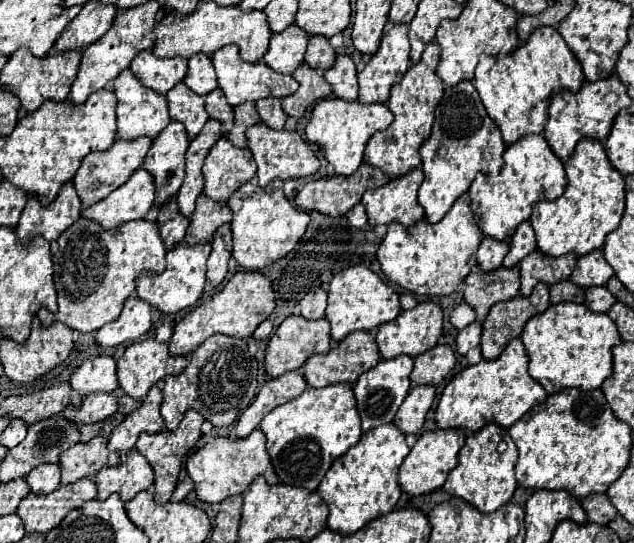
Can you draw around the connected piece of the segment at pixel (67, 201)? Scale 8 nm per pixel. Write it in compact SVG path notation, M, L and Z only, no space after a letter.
M65 182L61 186L61 194L49 206L41 206L37 198L29 198L25 204L25 210L17 224L19 240L31 238L31 236L45 236L47 242L57 240L63 230L67 230L77 216L81 214L81 200L77 198L73 182Z

